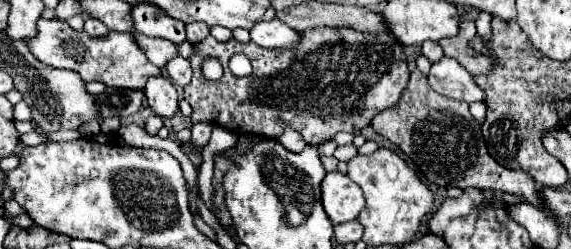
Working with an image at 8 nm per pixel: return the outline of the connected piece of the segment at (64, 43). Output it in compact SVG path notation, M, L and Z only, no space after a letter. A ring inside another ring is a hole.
M39 20L39 34L33 40L27 40L31 52L45 64L55 68L75 70L85 82L99 80L111 88L129 88L129 90L143 90L145 82L151 76L159 76L161 68L151 64L147 56L133 44L131 36L125 32L109 32L101 40L93 40L85 36L85 32L73 30L67 22L61 20Z

